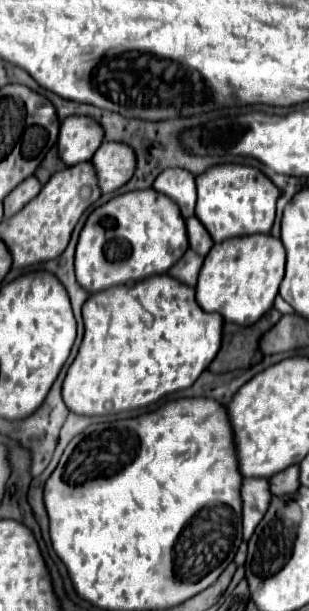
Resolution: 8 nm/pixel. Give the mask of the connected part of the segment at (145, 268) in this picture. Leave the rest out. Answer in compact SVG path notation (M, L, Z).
M153 189L129 191L103 203L87 217L77 243L75 275L81 287L99 293L113 285L167 273L187 247L187 229L177 203Z

